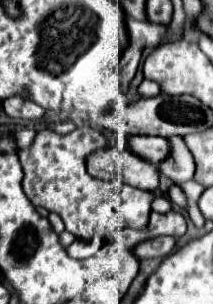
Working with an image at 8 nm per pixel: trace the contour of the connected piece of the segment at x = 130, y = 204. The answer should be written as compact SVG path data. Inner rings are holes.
M89 126L75 128L73 132L61 136L51 130L39 130L35 134L33 146L21 148L17 152L21 168L23 168L23 192L33 206L43 206L49 212L55 212L65 222L65 230L71 232L77 240L91 242L93 238L105 238L119 228L141 226L143 222L149 226L145 230L119 230L113 234L113 240L123 248L131 250L135 244L153 238L153 236L183 236L187 230L185 218L179 212L151 212L153 194L145 190L137 190L123 182L105 182L89 176L85 168L85 158L107 146L107 138ZM23 150L33 150L33 160L23 158ZM151 212L151 216L149 216Z

